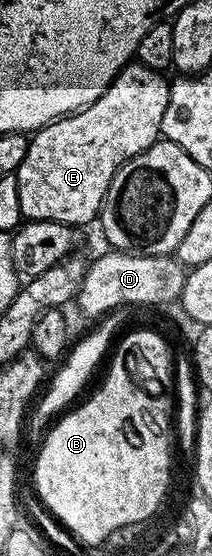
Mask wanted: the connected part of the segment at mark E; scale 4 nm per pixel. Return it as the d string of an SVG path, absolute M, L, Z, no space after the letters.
M137 63L127 64L91 105L71 113L69 117L50 122L29 138L30 146L24 155L24 163L20 163L16 174L20 187L20 211L26 221L59 221L81 227L101 214L102 200L106 198L116 171L128 159L140 155L159 140L164 107L168 107L170 98L170 81L162 77L165 76L157 69Z

